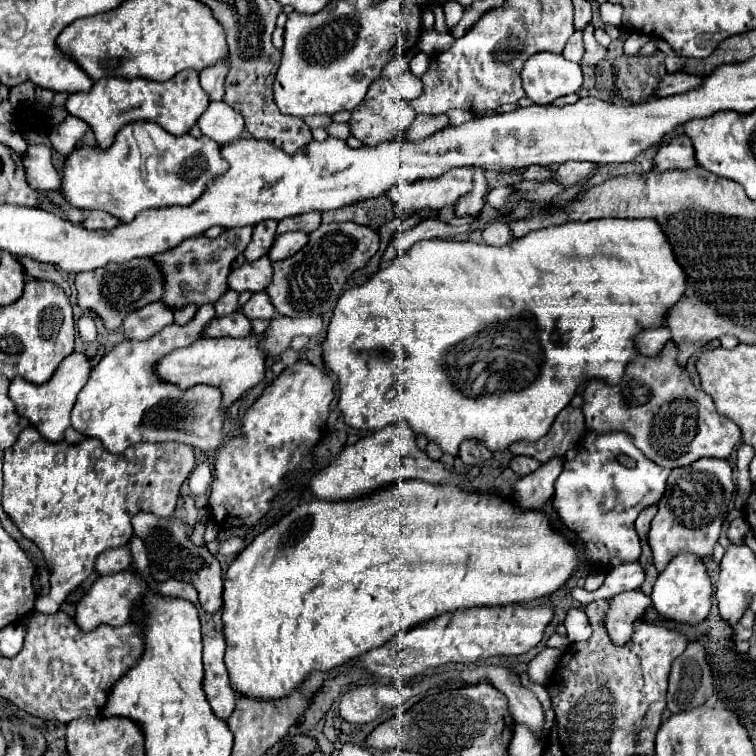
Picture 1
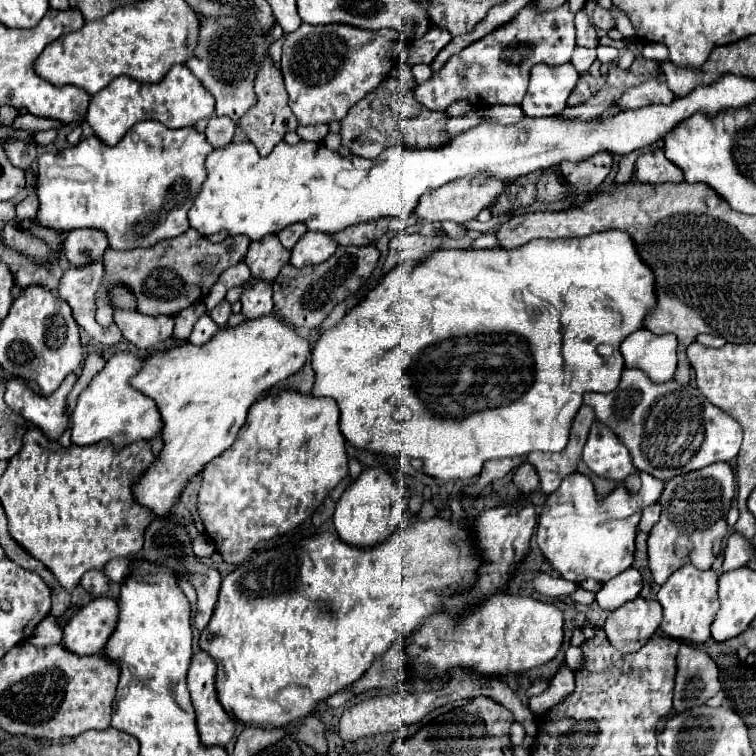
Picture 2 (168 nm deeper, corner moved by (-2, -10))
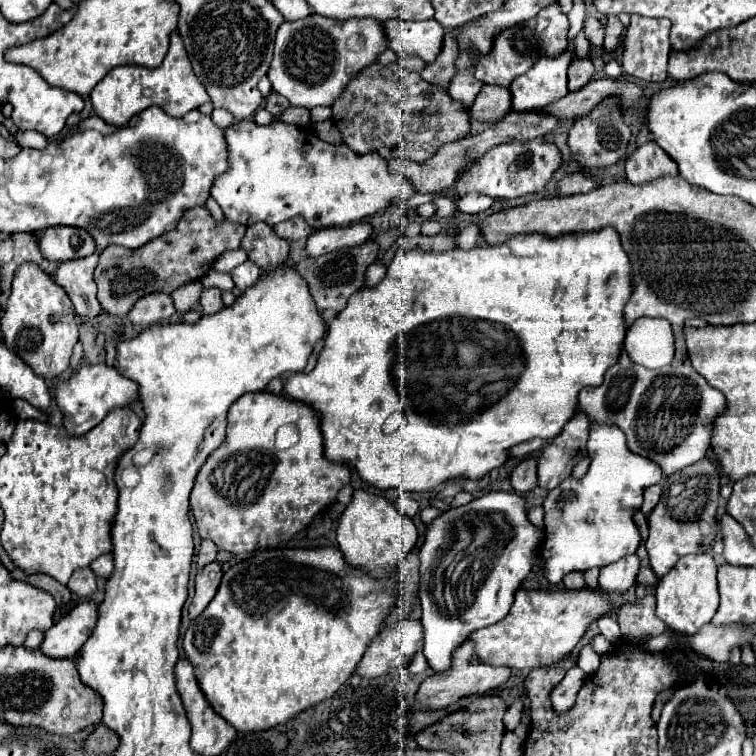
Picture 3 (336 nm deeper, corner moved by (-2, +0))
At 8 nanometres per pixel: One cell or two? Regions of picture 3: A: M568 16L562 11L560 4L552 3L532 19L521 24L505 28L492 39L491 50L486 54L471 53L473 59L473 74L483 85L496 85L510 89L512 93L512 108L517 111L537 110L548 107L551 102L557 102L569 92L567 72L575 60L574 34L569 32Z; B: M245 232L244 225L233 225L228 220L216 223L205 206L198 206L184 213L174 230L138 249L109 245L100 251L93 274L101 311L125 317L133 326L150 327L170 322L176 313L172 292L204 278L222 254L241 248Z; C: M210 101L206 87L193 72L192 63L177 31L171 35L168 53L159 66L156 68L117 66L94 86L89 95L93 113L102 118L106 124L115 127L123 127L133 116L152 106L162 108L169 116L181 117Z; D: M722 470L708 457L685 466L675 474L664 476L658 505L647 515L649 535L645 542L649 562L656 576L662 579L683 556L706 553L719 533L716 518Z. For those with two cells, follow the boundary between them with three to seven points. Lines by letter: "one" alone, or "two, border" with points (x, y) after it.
A: two, border (567, 40), (566, 47), (561, 52), (553, 56), (544, 55), (540, 57), (509, 87)
B: two, border (170, 295), (163, 292), (154, 292), (142, 296), (131, 306), (125, 316)
C: one
D: one

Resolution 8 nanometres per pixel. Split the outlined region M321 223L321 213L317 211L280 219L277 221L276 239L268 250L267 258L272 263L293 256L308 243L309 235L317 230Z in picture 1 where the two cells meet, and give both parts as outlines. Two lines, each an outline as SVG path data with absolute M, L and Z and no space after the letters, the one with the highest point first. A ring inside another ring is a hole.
M317 211L298 214L296 217L283 218L277 221L277 234L300 231L310 235L321 226L321 223L323 223L321 213L317 213Z
M294 231L277 234L275 242L272 243L271 249L268 250L267 258L270 262L284 260L296 254L308 243L309 235L305 232Z

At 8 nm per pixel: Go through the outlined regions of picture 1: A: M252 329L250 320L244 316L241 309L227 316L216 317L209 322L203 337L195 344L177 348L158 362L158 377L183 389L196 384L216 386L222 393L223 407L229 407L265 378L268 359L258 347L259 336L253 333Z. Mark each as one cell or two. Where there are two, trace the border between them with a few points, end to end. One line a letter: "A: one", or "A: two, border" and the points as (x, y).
A: two, border (253, 333), (246, 337), (203, 337)

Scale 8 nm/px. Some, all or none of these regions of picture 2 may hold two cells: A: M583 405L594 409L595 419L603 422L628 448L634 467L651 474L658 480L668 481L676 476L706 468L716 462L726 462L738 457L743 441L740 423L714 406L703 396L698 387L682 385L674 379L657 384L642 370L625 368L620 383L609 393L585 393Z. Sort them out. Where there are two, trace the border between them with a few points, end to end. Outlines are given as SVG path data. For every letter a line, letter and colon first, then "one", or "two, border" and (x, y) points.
A: one

